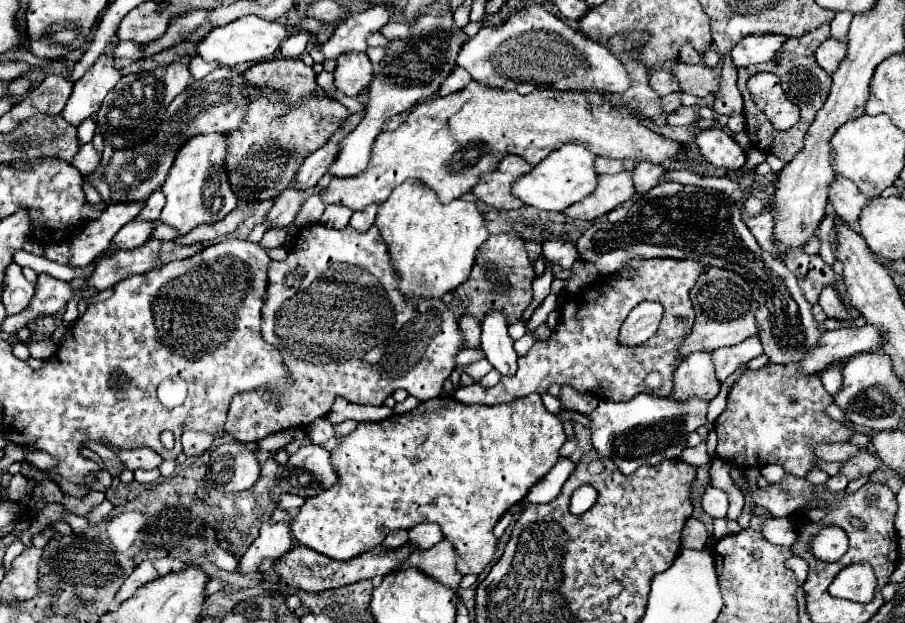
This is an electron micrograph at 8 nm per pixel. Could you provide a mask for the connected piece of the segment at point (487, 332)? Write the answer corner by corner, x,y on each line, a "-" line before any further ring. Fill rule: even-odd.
487,313
481,321
481,349
487,361
505,377
517,371
517,353
513,349
513,339
507,335
507,321
503,313

